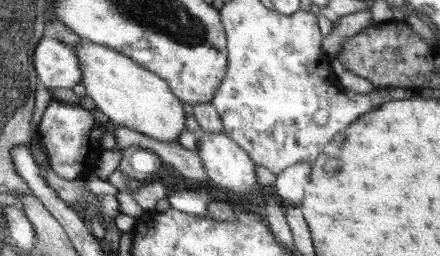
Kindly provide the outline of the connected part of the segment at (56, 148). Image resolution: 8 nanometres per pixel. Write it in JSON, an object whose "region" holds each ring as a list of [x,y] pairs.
{"region":[[[52,98],[44,110],[36,139],[40,139],[40,143],[44,145],[48,153],[50,168],[62,178],[76,180],[90,162],[90,142],[98,138],[100,134],[102,134],[102,128],[98,128],[98,124],[94,126],[90,109],[72,106]]]}

